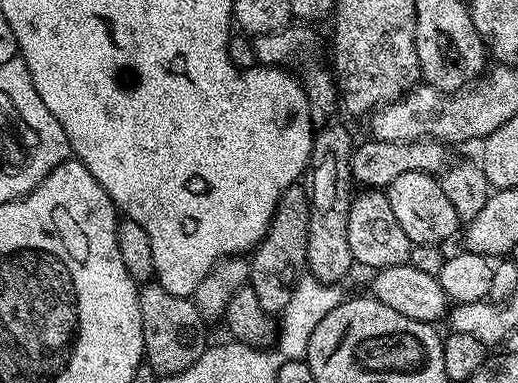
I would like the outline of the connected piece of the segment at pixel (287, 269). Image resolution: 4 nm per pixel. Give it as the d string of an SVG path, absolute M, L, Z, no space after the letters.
M301 182L294 183L284 189L264 237L249 256L248 285L256 293L256 301L265 311L280 313L292 297L294 284L298 282L300 272L306 267L309 220L310 197L307 188Z

